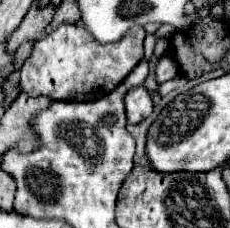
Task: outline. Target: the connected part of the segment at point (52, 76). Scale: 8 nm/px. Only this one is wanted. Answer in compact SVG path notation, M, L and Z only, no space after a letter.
M59 25L35 41L31 57L21 67L21 91L59 101L91 101L111 93L143 59L145 29L135 25L119 41L99 43L79 25Z

